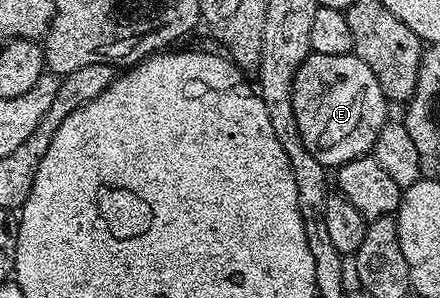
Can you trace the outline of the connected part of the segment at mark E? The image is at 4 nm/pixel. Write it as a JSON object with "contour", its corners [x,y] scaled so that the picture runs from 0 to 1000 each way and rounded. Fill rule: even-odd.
{"contour":[[[705,178],[666,275],[666,362],[689,487],[743,567],[764,567],[818,520],[841,517],[886,396],[870,299],[814,185],[743,191]]]}

